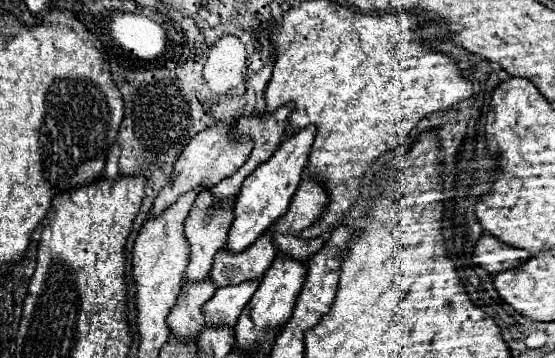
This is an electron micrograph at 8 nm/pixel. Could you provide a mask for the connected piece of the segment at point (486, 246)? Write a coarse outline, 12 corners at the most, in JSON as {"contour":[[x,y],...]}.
{"contour":[[490,234],[474,244],[472,262],[490,274],[520,266],[528,250]]}

